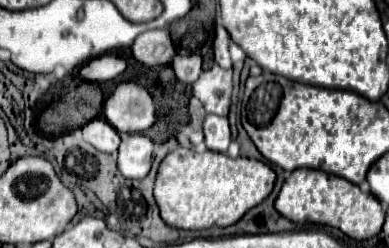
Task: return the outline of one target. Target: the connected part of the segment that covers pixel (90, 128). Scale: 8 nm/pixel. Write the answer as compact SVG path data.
M90 120L82 128L82 134L84 134L84 140L90 142L100 152L114 154L120 146L120 134L106 120Z

